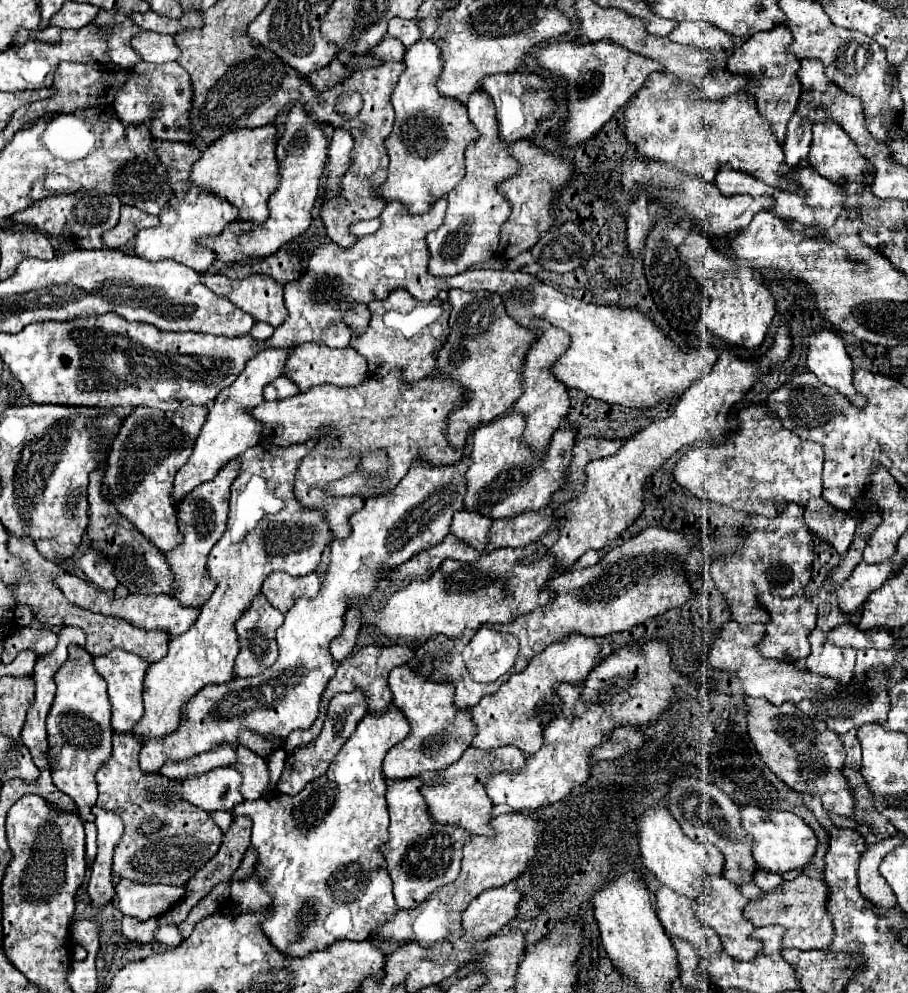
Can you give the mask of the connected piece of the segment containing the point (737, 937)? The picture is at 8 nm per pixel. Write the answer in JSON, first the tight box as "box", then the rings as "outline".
{"box":[696,876,762,960],"outline":[[[706,876],[706,882],[710,884],[710,888],[698,900],[698,908],[696,908],[698,922],[712,926],[718,932],[724,946],[726,946],[726,942],[728,944],[732,942],[732,946],[734,946],[732,950],[734,950],[736,960],[752,960],[754,954],[762,948],[762,944],[750,936],[754,926],[748,920],[744,920],[744,916],[742,916],[742,906],[746,904],[746,898],[740,894],[738,886],[732,884],[730,880],[726,880],[724,876]]]}

